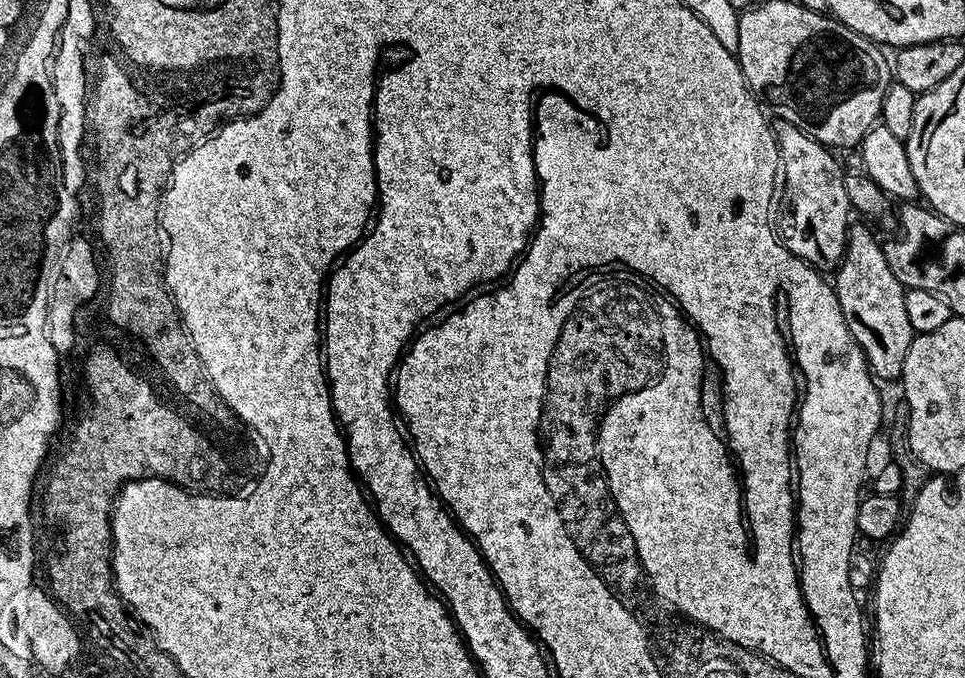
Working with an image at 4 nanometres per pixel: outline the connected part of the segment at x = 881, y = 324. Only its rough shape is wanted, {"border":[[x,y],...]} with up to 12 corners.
{"border":[[849,227],[838,306],[878,384],[916,335],[875,236]]}

